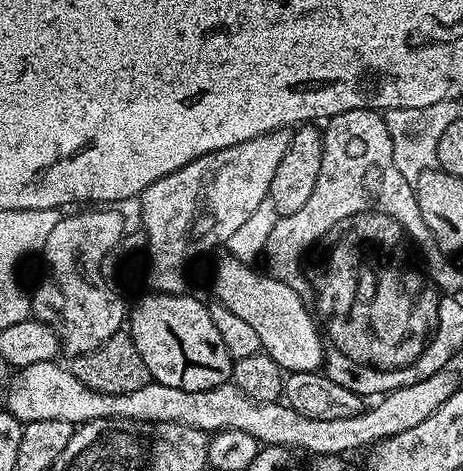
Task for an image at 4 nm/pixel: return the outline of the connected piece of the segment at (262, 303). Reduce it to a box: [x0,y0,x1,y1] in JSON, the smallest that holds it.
[212,257,324,372]

